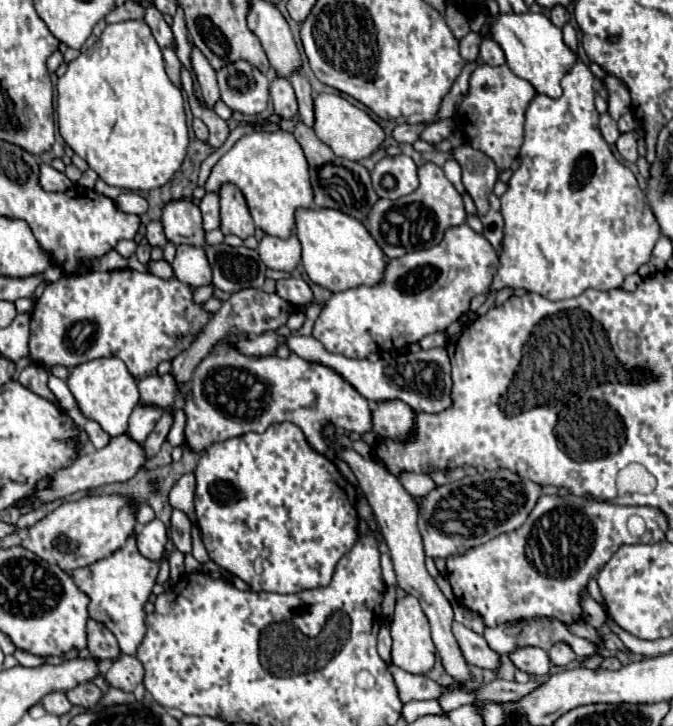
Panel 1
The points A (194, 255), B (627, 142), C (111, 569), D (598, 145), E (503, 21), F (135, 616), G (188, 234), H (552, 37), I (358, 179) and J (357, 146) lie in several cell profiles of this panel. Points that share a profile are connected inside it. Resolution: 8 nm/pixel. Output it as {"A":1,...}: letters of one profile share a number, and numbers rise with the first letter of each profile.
{"A":1,"B":2,"C":3,"D":4,"E":5,"F":3,"G":6,"H":5,"I":7,"J":8}

